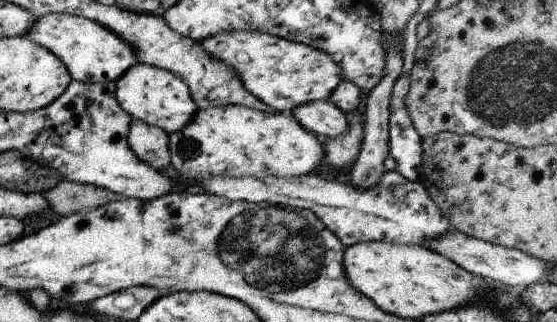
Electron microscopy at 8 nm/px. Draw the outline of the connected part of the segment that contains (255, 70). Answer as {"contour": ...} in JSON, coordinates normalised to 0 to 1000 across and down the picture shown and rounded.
{"contour":[[[431,93],[393,96],[390,106],[366,118],[359,127],[359,140],[372,168],[417,208],[429,233],[438,273],[497,351],[519,351],[530,342],[531,329],[553,317],[591,311],[600,273],[616,248],[610,205],[585,161],[483,102]]]}

